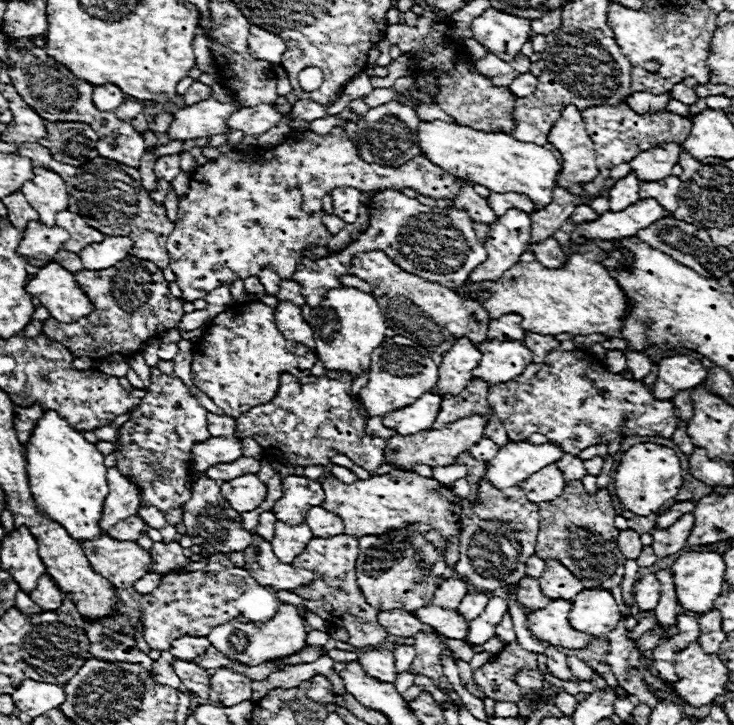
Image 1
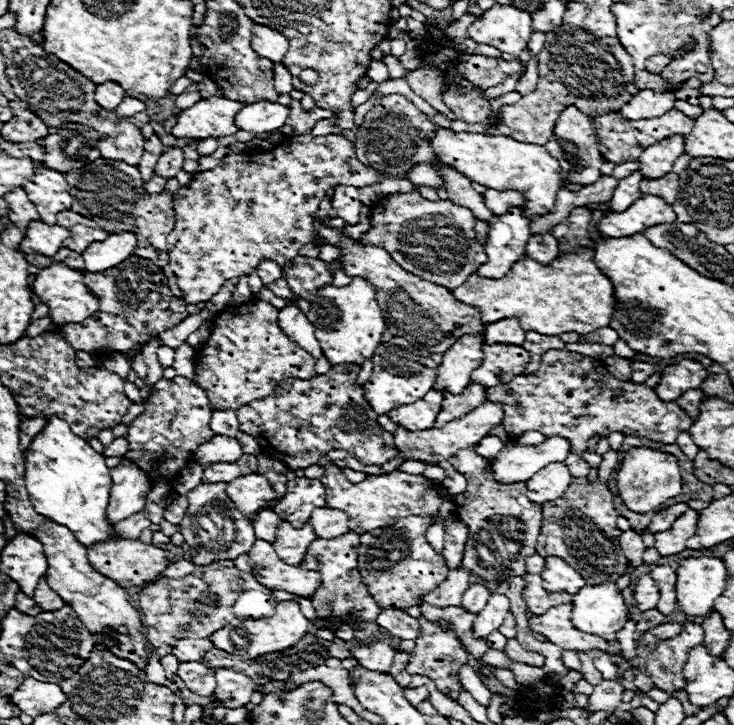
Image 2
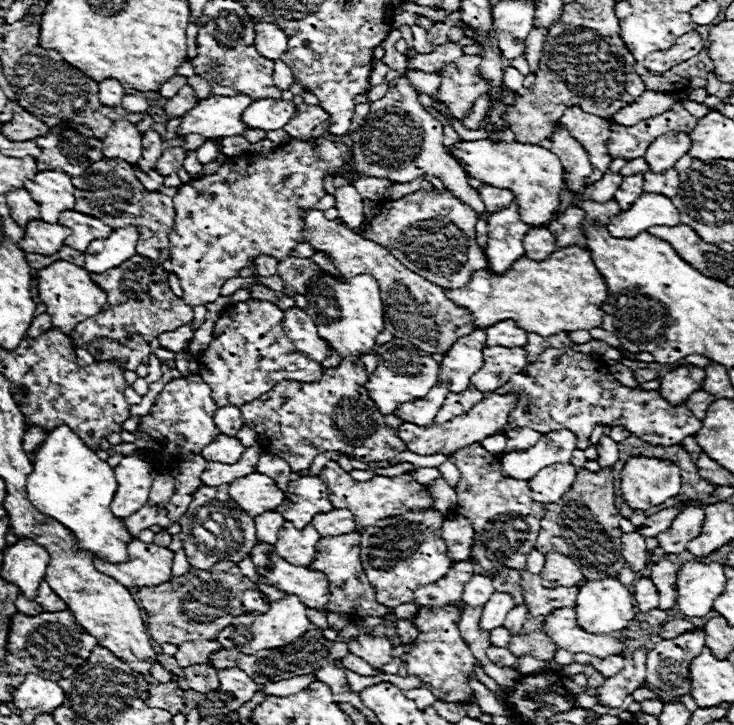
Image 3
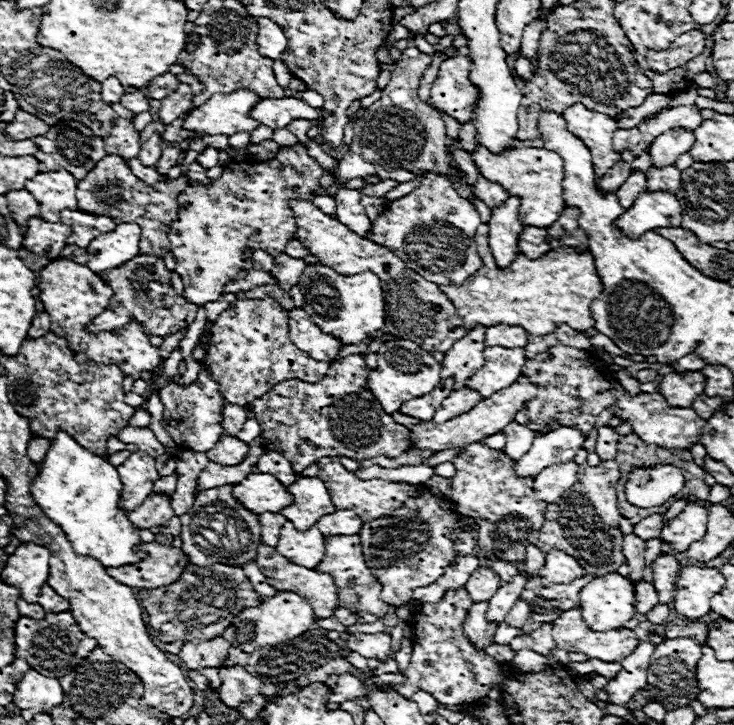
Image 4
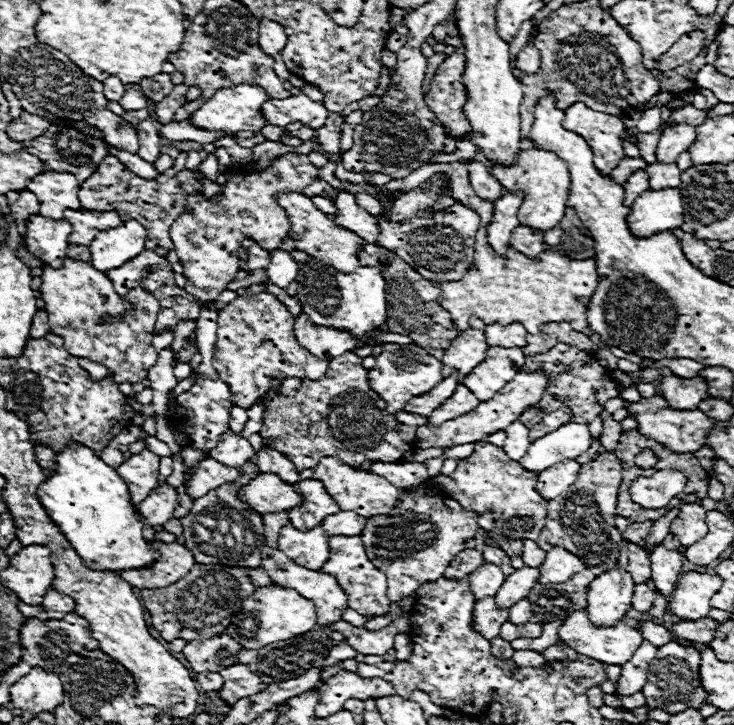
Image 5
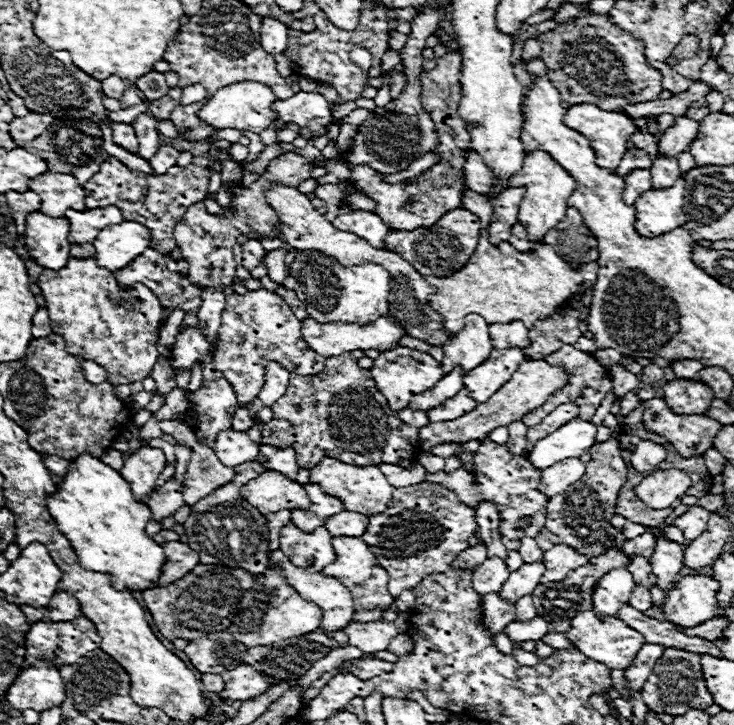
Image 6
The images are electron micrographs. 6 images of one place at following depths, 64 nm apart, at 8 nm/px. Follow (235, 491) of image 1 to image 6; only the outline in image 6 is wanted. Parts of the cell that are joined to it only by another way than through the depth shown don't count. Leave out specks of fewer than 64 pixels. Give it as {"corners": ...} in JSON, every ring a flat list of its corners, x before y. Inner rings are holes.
{"corners":[[272,470,262,472,258,478,244,484,240,496,244,496,244,500,248,500,248,504,252,504,262,514,310,506,308,494,302,484]]}

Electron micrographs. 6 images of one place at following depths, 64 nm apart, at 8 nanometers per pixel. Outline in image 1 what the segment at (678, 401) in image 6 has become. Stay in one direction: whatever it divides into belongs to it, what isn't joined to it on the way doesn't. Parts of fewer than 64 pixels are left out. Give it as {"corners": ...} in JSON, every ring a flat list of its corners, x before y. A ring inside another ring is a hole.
{"corners":[[670,354,658,362,656,382,650,386,660,400,670,400,678,390,690,390,706,378,706,370,698,358,686,354]]}

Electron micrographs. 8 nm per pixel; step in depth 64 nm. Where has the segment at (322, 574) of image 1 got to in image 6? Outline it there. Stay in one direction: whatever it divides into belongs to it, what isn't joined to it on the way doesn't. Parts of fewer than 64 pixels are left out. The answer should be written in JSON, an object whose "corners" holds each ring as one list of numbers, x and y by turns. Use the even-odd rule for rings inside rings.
{"corners":[[336,536,332,540,332,546,336,552,336,560,328,564,322,572,326,576,336,576,352,592,356,612,374,610,374,608,388,610,390,604,394,602,394,598,388,594,388,574,384,568,376,564,376,556,370,552,370,546,362,538,352,538,352,536]]}

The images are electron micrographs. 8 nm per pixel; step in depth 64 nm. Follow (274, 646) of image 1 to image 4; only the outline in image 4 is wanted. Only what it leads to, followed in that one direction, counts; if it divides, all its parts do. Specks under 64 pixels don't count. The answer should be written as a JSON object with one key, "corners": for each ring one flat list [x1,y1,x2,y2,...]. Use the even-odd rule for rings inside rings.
{"corners":[[278,592,274,598,262,602,260,608,244,608,236,620,222,632,224,640,230,640,242,652,256,652,266,646,278,646,292,640,314,626,312,606,294,592]]}

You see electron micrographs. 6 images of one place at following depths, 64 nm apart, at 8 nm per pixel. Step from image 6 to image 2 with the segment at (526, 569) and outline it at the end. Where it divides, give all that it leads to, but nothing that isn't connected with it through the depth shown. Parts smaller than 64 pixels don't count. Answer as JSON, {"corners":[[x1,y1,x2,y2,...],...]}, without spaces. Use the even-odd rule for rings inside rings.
{"corners":[[492,594,488,604,484,606,484,610,476,616,476,624,472,626,476,636,480,638,488,638,490,632,494,632,502,622,504,616,510,612,510,602,504,594]]}

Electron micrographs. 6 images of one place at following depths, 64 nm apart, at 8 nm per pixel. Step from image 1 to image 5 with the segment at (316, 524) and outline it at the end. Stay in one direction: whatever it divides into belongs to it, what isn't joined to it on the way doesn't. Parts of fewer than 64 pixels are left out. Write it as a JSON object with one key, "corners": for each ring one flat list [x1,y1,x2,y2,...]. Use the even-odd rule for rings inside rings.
{"corners":[[340,510,336,512,336,516,326,516,320,524,320,528,324,528,324,532,328,532,328,536,358,536,362,534,362,528,366,524,364,516,358,516,352,510]]}

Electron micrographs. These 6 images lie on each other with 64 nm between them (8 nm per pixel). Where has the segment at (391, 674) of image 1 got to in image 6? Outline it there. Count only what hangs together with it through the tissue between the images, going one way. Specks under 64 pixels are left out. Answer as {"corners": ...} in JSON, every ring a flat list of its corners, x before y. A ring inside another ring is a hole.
{"corners":[[366,622,366,624,348,624,342,628,348,636,348,644,360,648,364,654,376,654,388,648,390,640,398,634,392,622]]}

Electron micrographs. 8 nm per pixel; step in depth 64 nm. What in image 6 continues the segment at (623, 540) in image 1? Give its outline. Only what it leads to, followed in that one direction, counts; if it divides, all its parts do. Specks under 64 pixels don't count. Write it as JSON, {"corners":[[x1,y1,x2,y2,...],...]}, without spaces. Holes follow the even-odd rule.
{"corners":[[632,554,630,556,630,564,626,568,632,572,636,584,646,586,646,588,650,588,650,586,656,584,656,576,652,574,652,568,650,568,648,558,644,558,640,554]]}

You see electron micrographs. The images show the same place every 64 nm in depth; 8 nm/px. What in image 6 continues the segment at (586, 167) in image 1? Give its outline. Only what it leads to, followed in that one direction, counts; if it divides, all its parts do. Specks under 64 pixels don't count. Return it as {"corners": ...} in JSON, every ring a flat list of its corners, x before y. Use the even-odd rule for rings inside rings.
{"corners":[[594,104,570,106,564,116,564,124,568,124,568,128,574,128,576,132,580,132,582,136,588,136,588,140,596,152,596,164,600,164,600,168,606,168,606,170,618,168,618,164,626,152,626,138,638,130,636,124,628,116,618,114,618,112,600,110]]}

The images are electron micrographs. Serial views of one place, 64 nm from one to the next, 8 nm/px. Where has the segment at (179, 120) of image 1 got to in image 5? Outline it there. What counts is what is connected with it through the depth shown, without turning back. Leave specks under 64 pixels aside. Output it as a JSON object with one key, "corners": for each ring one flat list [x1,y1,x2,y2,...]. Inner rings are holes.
{"corners":[[232,86,232,88,222,88,218,90,208,102,202,104,192,116,190,124,194,128,202,128,208,132,240,132,240,130,250,130,250,132,260,132,260,128,266,126,264,116,260,114,260,106,270,100,268,94,260,86]]}

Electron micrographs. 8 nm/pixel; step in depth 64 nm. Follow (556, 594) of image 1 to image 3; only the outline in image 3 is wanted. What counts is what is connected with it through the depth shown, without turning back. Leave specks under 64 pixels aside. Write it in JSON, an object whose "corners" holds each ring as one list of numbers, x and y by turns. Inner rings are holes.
{"corners":[[556,552,546,554,546,564,544,564,544,570,540,572,540,576,544,580,544,586,548,586,548,588,552,588,552,586,554,588,556,586,572,588,572,586,584,582,584,576,578,570,578,566,572,564,572,560,568,556,562,556]]}

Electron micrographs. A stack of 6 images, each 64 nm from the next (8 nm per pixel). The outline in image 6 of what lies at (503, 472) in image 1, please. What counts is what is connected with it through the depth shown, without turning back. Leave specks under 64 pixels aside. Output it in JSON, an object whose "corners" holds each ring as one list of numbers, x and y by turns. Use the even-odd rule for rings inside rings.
{"corners":[[578,418,570,420,556,432,538,440,530,450,530,454,526,456,526,460,534,468,544,470,566,458,580,458,582,454,588,452,588,448,592,448,596,430,598,428,592,422,578,420]]}

